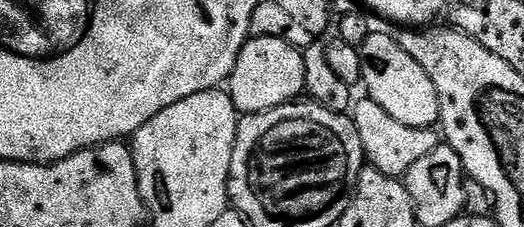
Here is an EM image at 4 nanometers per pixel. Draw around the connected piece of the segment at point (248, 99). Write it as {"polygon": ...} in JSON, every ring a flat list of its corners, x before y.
{"polygon":[[252,36,244,43,226,89,241,115,260,114,263,110,273,110,288,102,297,101,304,94,305,76,304,56,297,47,292,46,285,38]]}

